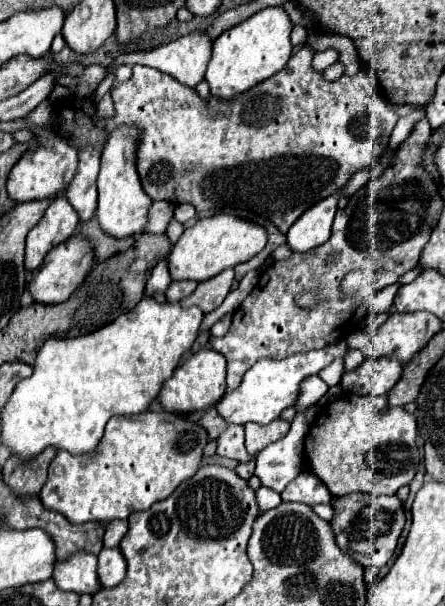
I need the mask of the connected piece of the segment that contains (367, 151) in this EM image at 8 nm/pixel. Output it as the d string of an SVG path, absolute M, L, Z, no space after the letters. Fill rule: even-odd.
M303 46L289 58L281 72L233 100L221 100L217 96L201 100L193 88L177 84L171 76L149 66L133 66L131 80L115 84L111 90L115 102L115 116L111 120L101 120L95 114L91 98L71 96L53 104L49 128L61 132L61 138L75 148L89 142L103 148L109 132L119 124L139 126L141 142L137 148L137 170L143 190L151 200L167 200L171 204L187 202L193 204L197 212L217 210L227 214L235 210L245 214L251 202L253 212L267 216L285 234L307 208L341 190L355 172L369 168L385 152L391 130L397 124L397 114L379 94L374 94L378 92L378 82L372 70L360 70L352 77L343 74L337 82L327 82L323 72L311 68L313 56L315 50Z

